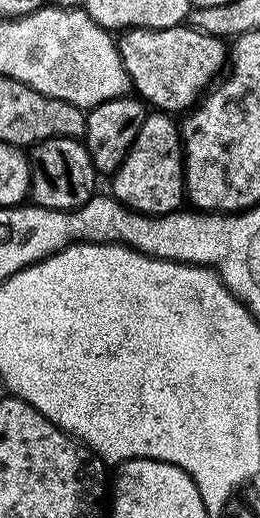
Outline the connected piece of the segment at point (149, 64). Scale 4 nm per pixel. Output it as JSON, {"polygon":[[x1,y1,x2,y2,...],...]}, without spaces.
{"polygon":[[185,24,167,29,128,29,117,38,116,44,133,92,147,106,171,115,189,110,228,65,228,45,223,38]]}

